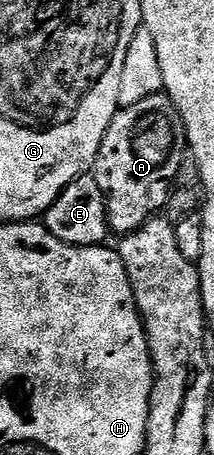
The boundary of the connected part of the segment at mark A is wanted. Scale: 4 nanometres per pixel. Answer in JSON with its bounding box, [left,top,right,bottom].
[92,91,187,236]

